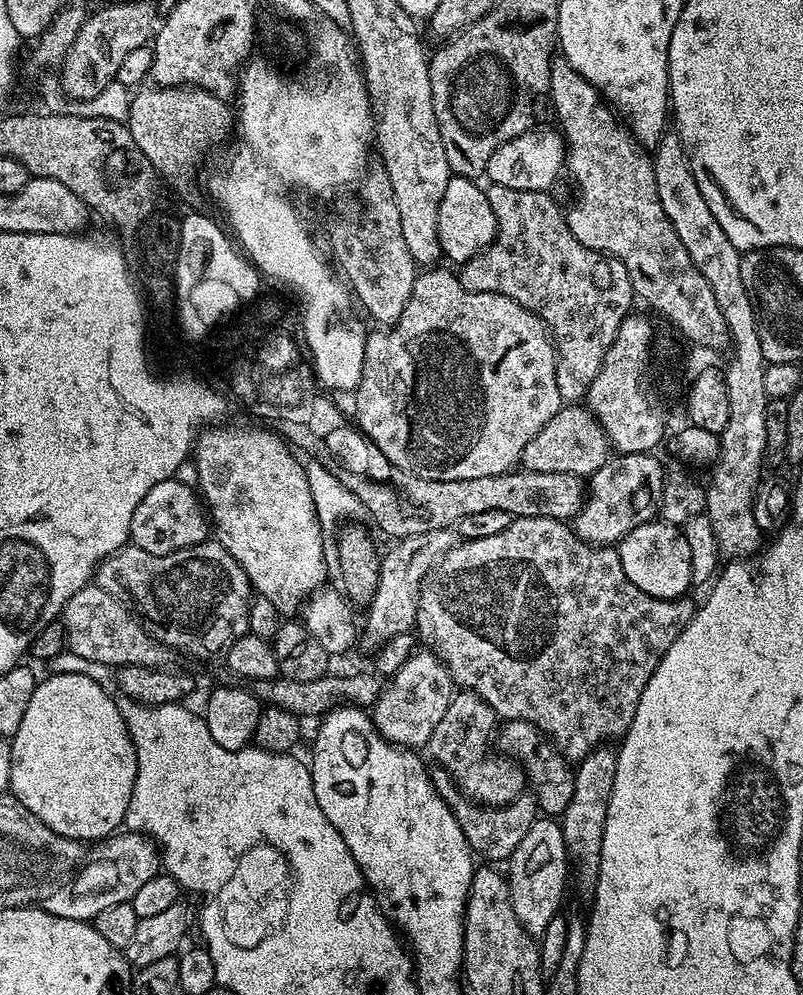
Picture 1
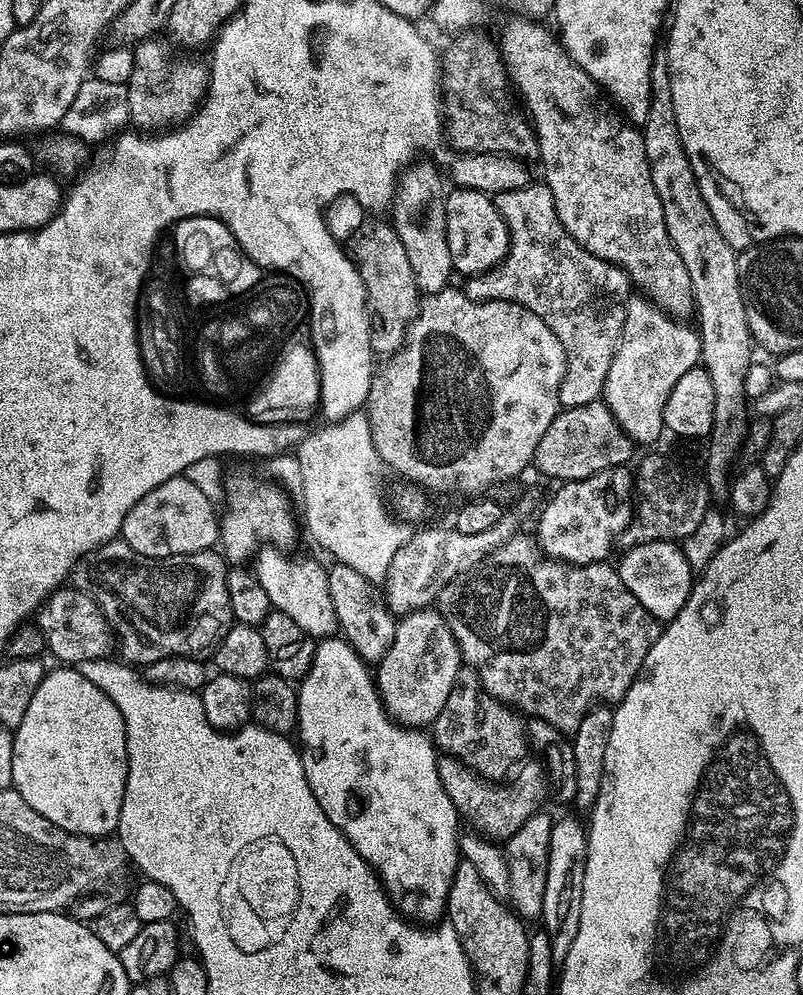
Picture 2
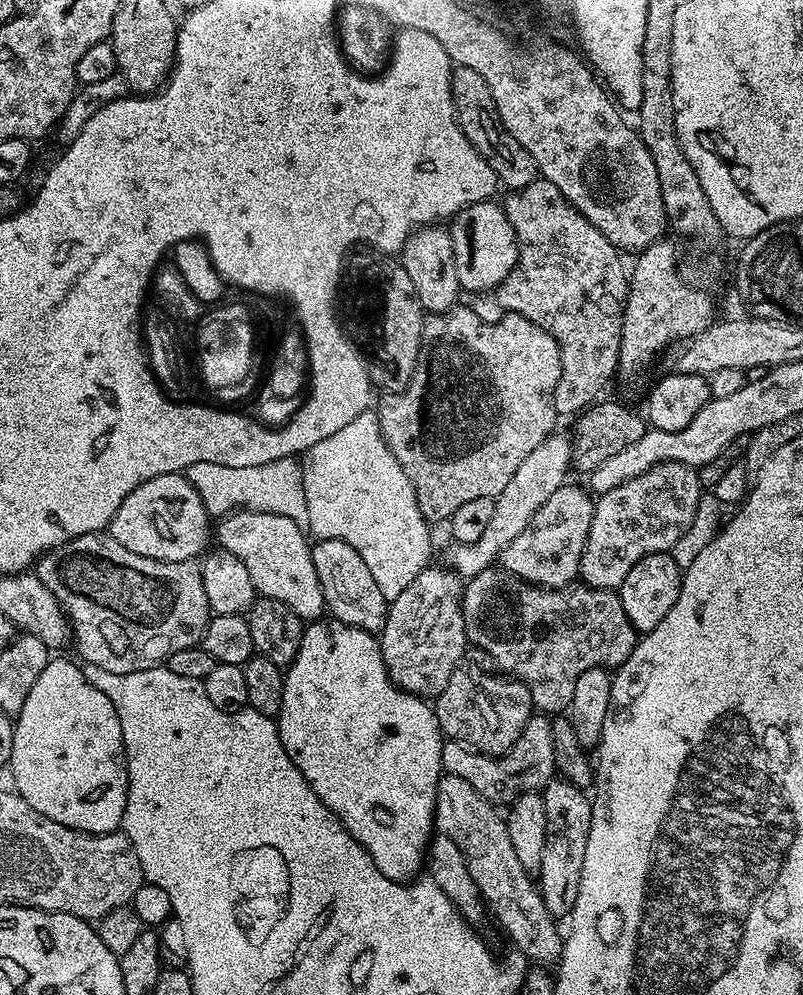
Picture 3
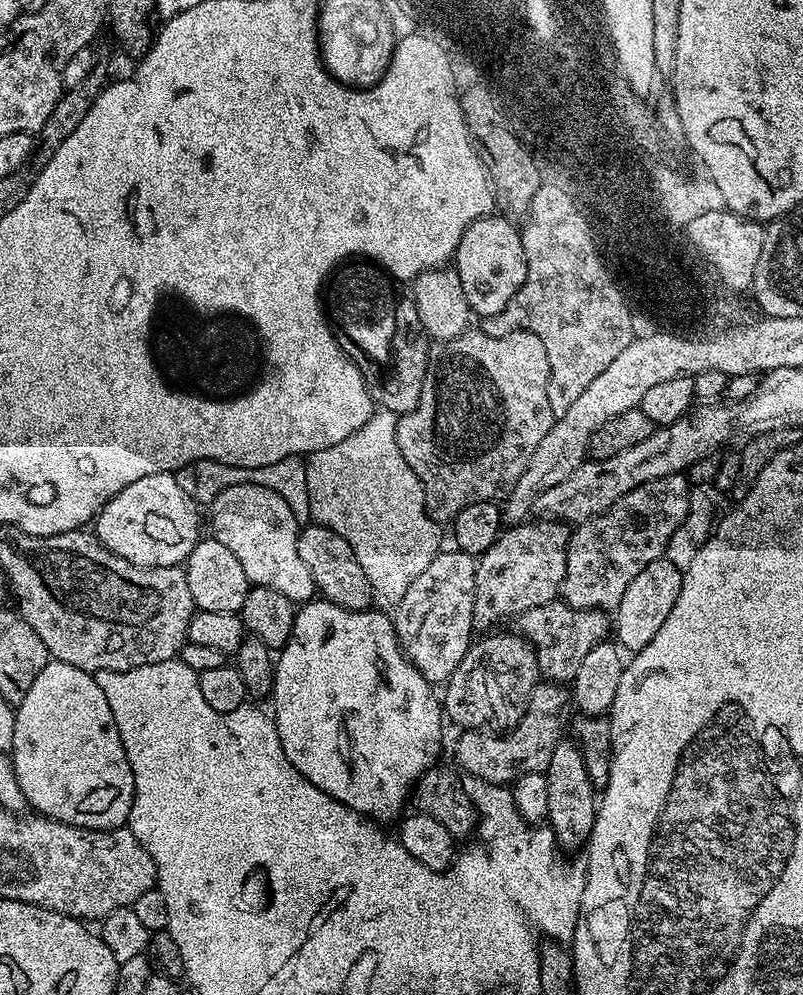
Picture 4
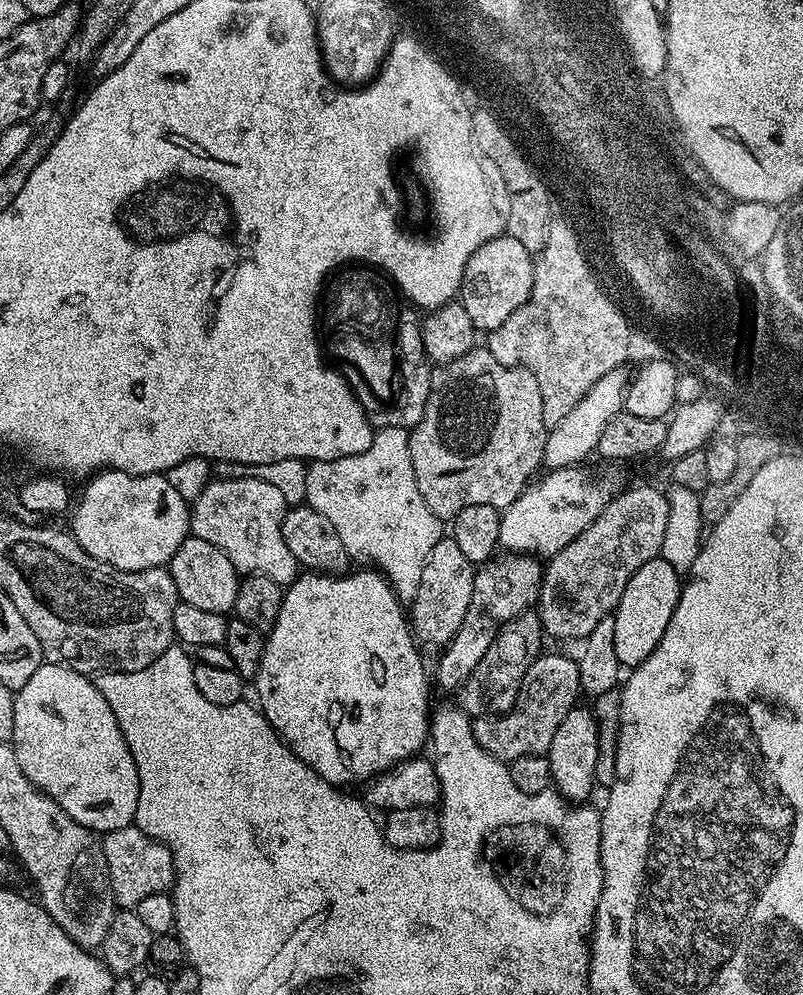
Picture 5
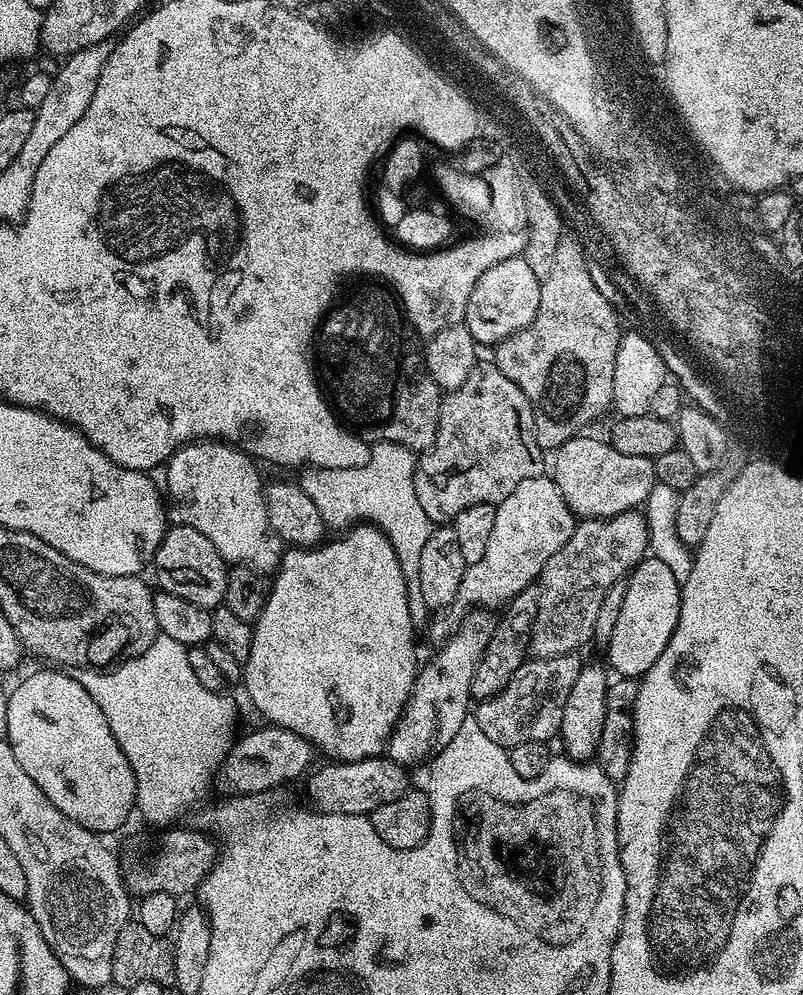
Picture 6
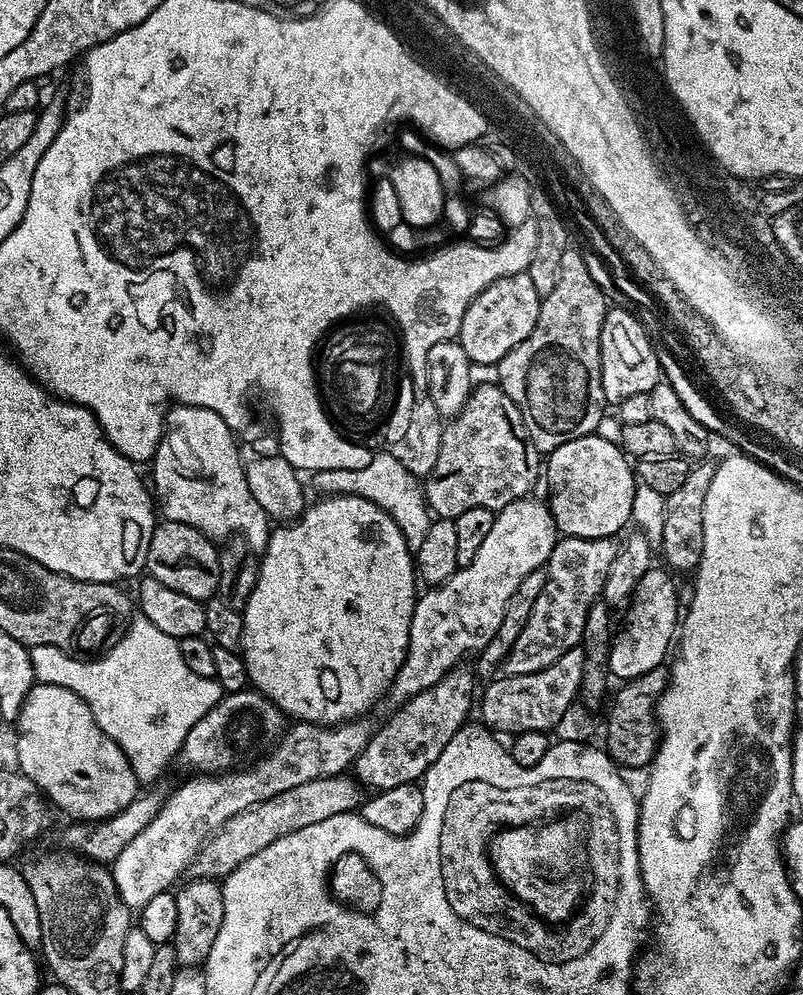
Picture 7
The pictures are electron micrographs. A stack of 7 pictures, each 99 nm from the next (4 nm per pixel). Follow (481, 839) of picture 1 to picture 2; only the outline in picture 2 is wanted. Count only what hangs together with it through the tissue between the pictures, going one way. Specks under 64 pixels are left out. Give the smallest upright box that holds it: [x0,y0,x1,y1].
[436,754,546,842]

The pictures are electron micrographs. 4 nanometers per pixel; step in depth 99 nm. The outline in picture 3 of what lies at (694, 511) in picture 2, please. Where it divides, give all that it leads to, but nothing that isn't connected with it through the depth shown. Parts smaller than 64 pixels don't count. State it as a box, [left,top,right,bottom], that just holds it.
[579,462,701,589]

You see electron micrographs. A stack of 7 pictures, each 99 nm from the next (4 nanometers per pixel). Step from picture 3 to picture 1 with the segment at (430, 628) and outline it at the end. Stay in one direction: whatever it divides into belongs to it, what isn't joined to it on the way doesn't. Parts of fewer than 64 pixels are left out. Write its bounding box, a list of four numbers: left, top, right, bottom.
[370,650,454,750]

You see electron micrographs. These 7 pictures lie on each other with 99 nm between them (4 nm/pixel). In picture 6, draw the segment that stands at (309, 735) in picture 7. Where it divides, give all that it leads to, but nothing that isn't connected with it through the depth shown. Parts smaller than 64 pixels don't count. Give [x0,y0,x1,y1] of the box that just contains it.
[218,727,314,796]

